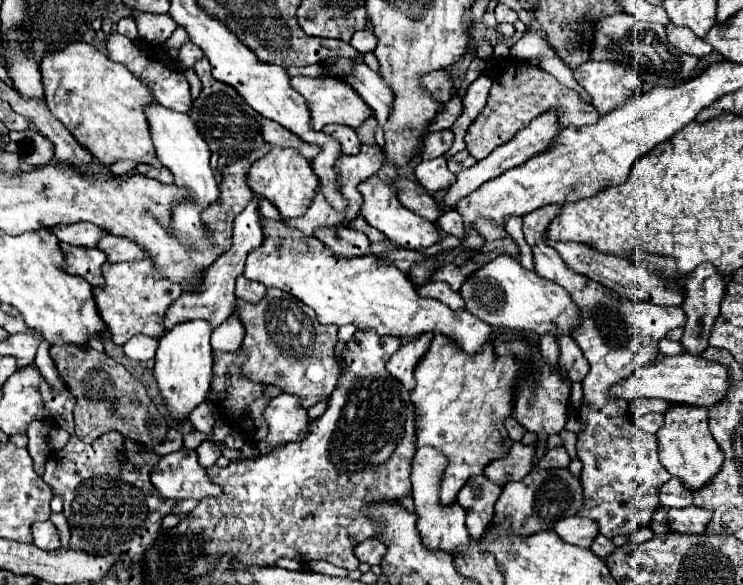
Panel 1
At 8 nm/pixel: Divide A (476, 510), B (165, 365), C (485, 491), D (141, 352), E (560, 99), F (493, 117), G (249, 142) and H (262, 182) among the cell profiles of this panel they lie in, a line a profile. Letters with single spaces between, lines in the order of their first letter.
A C
B
D
E F
G
H

